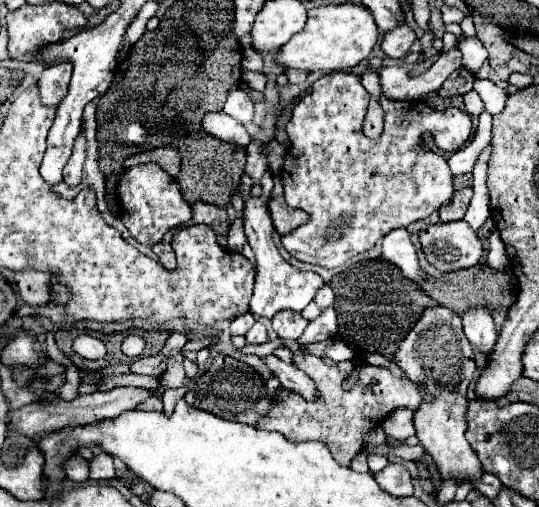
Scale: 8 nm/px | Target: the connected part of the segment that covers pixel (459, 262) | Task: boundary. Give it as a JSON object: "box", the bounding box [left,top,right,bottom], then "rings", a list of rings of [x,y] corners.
{"box":[419,221,483,273],"rings":[[[465,221],[425,225],[419,231],[419,241],[427,261],[441,273],[473,267],[483,255],[477,233]]]}

